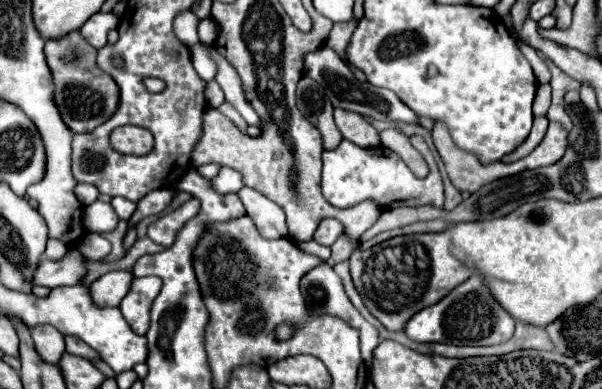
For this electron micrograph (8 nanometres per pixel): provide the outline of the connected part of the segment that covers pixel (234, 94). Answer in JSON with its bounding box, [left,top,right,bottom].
[210,47,262,129]

